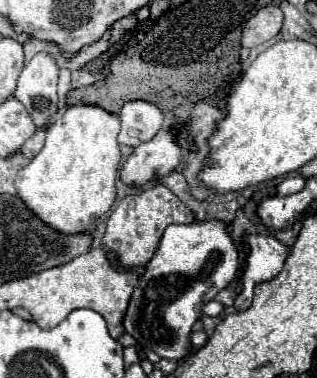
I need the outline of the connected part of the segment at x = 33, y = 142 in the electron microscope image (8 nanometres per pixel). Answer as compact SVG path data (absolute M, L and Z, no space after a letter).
M38 129L38 131L24 143L22 153L24 153L24 157L32 159L32 157L36 157L36 153L40 153L42 147L44 147L44 129Z

